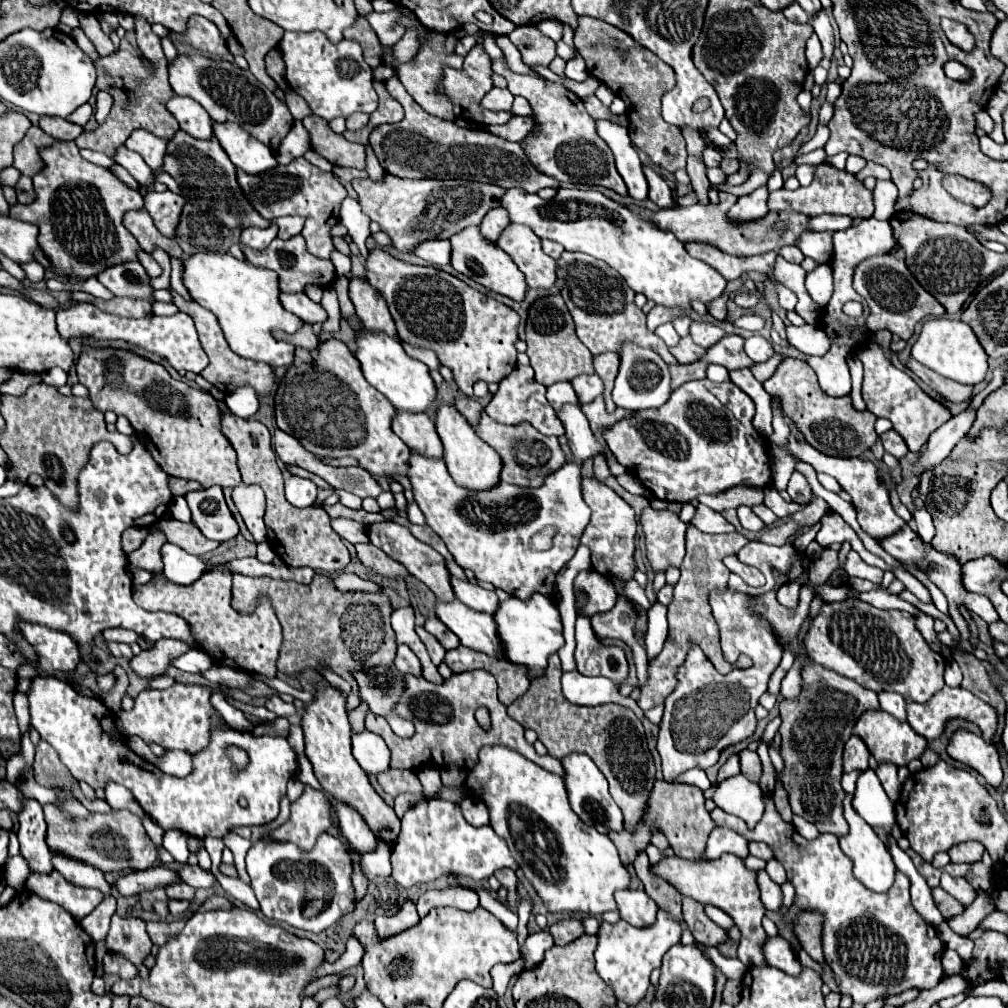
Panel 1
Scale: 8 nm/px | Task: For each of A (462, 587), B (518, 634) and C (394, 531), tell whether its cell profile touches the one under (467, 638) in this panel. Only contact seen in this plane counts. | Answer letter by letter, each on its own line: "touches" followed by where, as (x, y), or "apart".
A: touches (472, 607)
B: touches (497, 636)
C: touches (445, 600)

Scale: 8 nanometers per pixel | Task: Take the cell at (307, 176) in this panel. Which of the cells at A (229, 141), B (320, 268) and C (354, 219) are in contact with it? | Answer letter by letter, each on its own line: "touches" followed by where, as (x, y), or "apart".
A: touches (256, 173)
B: touches (309, 251)
C: touches (340, 208)

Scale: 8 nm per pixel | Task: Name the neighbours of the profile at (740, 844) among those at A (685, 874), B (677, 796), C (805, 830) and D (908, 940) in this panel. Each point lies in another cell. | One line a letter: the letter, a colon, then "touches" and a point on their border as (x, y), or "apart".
A: touches (720, 856)
B: touches (706, 842)
C: apart
D: touches (735, 830)

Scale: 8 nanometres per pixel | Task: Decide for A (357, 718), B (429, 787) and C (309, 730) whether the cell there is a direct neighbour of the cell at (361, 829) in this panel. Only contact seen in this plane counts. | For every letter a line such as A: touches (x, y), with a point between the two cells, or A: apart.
A: apart
B: apart
C: touches (360, 815)

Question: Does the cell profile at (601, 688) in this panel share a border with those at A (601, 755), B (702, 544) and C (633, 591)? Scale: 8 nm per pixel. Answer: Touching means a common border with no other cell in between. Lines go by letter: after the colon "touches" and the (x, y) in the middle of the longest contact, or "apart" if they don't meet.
A: touches (595, 705)
B: touches (639, 707)
C: apart

